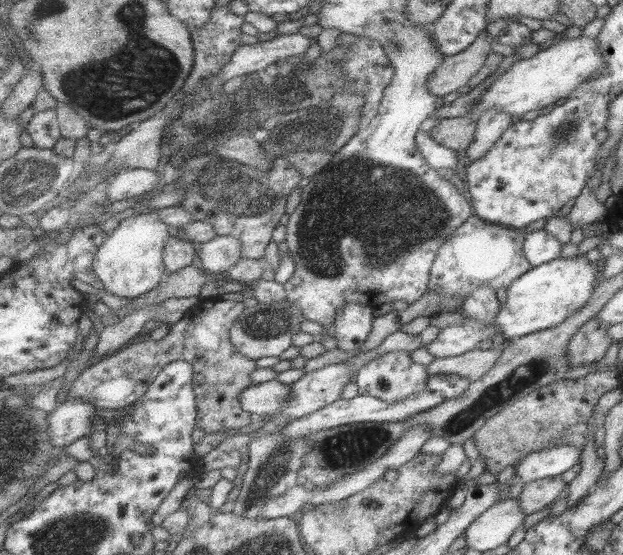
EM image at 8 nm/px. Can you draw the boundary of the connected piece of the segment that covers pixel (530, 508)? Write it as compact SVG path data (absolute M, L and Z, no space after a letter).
M560 476L527 482L523 485L523 489L517 498L518 508L525 515L540 511L561 498L565 489L566 484L563 483Z

